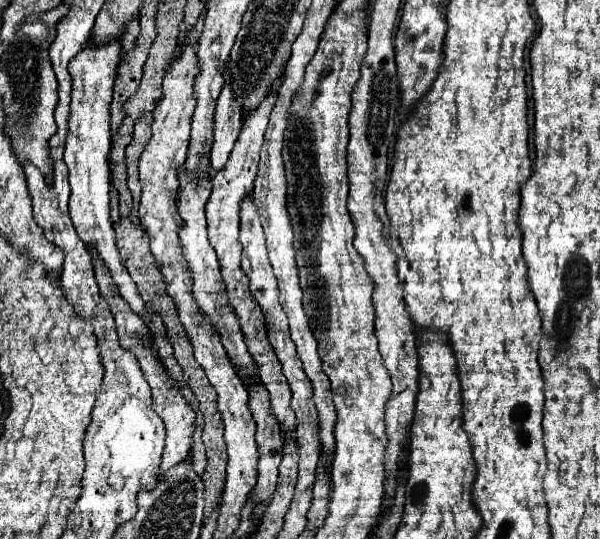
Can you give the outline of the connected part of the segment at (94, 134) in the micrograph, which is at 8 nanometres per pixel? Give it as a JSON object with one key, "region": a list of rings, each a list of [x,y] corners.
{"region":[[[112,41],[110,45],[92,47],[88,43],[78,57],[68,65],[72,75],[72,101],[70,101],[70,121],[68,121],[68,137],[66,137],[66,151],[64,163],[68,165],[68,179],[70,179],[70,217],[86,245],[92,245],[102,261],[106,263],[112,279],[122,295],[122,299],[132,307],[134,313],[142,315],[148,323],[148,315],[144,311],[144,301],[140,299],[136,285],[132,283],[126,267],[120,261],[114,229],[108,213],[110,201],[110,169],[108,169],[108,153],[110,153],[110,113],[108,105],[112,101],[112,85],[116,79],[116,67],[120,63],[120,43]]]}

